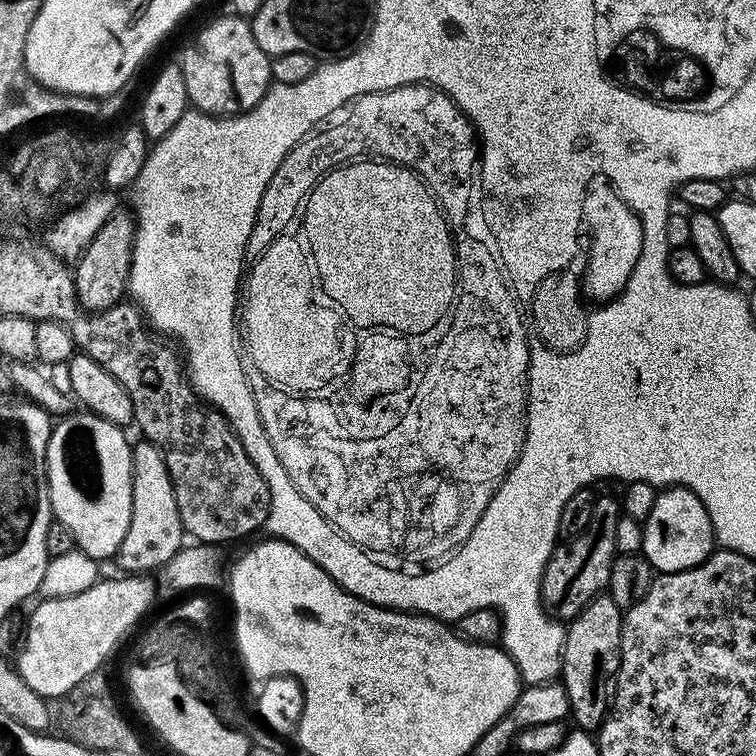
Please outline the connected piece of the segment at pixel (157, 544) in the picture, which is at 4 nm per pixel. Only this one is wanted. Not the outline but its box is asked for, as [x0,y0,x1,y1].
[118,438,186,574]

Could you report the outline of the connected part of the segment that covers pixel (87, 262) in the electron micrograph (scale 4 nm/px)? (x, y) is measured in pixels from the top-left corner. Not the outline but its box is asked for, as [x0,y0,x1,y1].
[74,212,136,313]

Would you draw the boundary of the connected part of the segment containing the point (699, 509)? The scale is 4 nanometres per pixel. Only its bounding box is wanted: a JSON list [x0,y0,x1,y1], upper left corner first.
[642,486,717,573]

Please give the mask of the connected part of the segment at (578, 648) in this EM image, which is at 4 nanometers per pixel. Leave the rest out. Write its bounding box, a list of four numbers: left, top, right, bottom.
[560,594,624,734]

